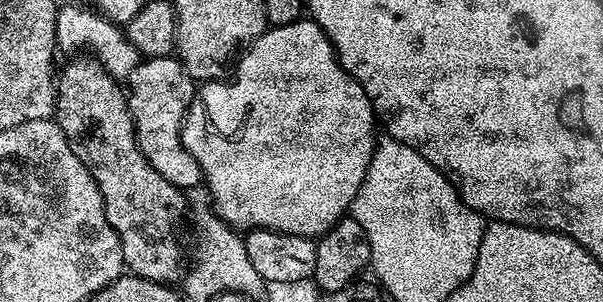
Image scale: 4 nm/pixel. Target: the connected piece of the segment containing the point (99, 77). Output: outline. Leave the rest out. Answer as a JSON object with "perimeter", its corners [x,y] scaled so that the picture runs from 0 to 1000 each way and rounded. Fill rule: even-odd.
{"perimeter":[[[118,189],[109,199],[111,212],[104,222],[104,238],[95,248],[95,298],[91,305],[91,374],[90,391],[98,411],[101,440],[108,440],[108,467],[114,467],[114,493],[121,493],[121,507],[128,507],[128,520],[134,533],[134,546],[141,546],[141,560],[148,560],[148,573],[154,586],[154,599],[161,613],[161,626],[171,656],[174,679],[174,719],[181,719],[181,745],[187,745],[187,758],[194,772],[194,785],[201,798],[201,838],[209,894],[221,911],[231,911],[235,924],[250,924],[255,937],[289,940],[292,930],[302,927],[307,907],[307,871],[303,884],[303,818],[297,808],[297,735],[303,725],[303,709],[312,709],[313,659],[310,659],[302,629],[287,613],[280,613],[280,599],[274,599],[274,586],[267,586],[267,573],[260,573],[260,560],[254,560],[244,530],[231,510],[231,470],[224,464],[224,427],[217,404],[217,358],[211,348],[211,315],[204,301],[199,278],[179,242],[176,228],[164,212],[164,199],[156,189]]]}

